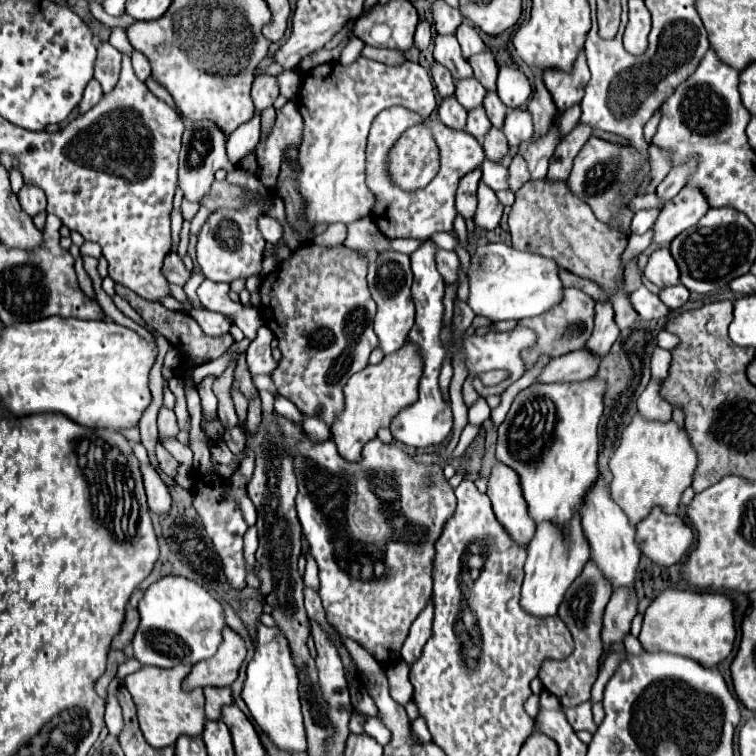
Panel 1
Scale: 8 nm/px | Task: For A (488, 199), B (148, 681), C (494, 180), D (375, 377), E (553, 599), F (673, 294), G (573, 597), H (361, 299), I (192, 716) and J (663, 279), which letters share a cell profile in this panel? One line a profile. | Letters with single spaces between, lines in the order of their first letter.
A
B I
C
D
E
F
G
H
J

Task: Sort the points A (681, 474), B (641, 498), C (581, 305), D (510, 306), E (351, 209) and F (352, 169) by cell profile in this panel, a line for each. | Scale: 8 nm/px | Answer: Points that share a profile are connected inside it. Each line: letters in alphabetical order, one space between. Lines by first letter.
A B
C
D
E F

